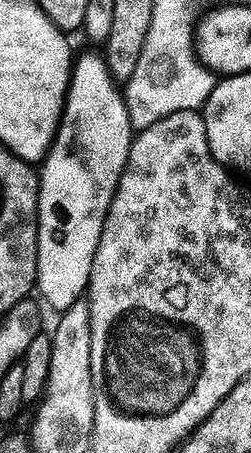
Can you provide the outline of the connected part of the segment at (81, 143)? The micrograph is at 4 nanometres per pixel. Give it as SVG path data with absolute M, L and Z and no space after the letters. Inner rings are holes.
M84 54L73 63L71 86L59 132L40 168L39 258L37 293L55 311L68 311L86 295L93 272L94 256L101 243L102 229L117 186L129 160L134 131L128 106L119 85L109 76L107 64L99 54Z

